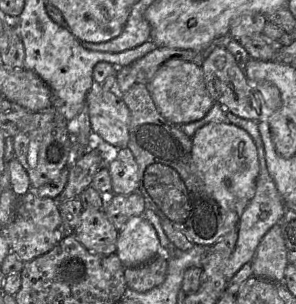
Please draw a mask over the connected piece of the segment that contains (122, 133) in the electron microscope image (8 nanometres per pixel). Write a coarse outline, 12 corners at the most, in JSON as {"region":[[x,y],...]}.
{"region":[[94,81],[86,95],[93,139],[127,146],[130,111]]}

